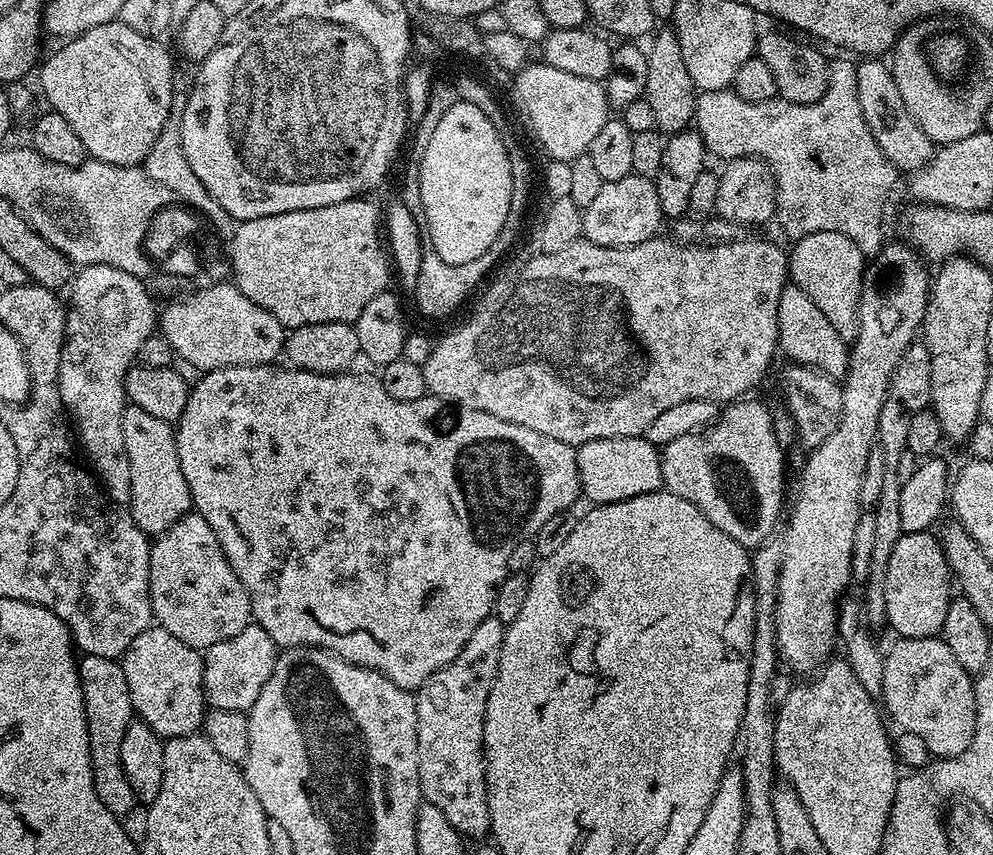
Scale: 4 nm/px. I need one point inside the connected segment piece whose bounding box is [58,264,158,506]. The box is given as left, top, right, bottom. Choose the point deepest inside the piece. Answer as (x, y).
(111, 313)

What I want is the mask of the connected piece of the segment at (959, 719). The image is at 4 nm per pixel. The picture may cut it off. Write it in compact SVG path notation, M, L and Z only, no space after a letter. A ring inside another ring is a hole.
M939 635L926 638L897 639L892 649L884 652L882 690L879 699L885 713L900 732L918 734L926 742L926 750L936 758L962 754L974 738L976 725L976 685L973 673L962 670L958 658Z

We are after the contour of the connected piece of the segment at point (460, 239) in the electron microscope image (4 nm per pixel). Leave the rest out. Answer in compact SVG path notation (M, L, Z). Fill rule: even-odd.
M462 98L457 99L457 104L456 101L449 103L446 114L442 114L442 122L438 122L438 126L434 126L434 134L430 134L430 142L426 142L419 165L422 206L426 210L430 238L434 242L434 250L438 254L438 258L442 258L442 262L451 264L474 262L474 258L482 258L482 254L486 254L486 250L490 250L490 246L494 246L494 238L498 238L498 234L506 222L512 197L512 163L506 146L502 146L502 138L498 138L498 130L494 130L494 122L490 122L490 118L486 118L486 114L482 114L482 110L478 110L478 106L470 106L470 102L466 102Z

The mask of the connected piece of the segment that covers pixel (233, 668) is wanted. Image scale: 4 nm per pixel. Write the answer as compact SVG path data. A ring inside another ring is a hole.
M255 622L234 634L234 638L226 638L226 642L210 646L203 653L205 701L218 710L247 713L254 702L258 702L258 694L262 694L262 686L266 686L274 670L277 655L278 649L270 634Z

